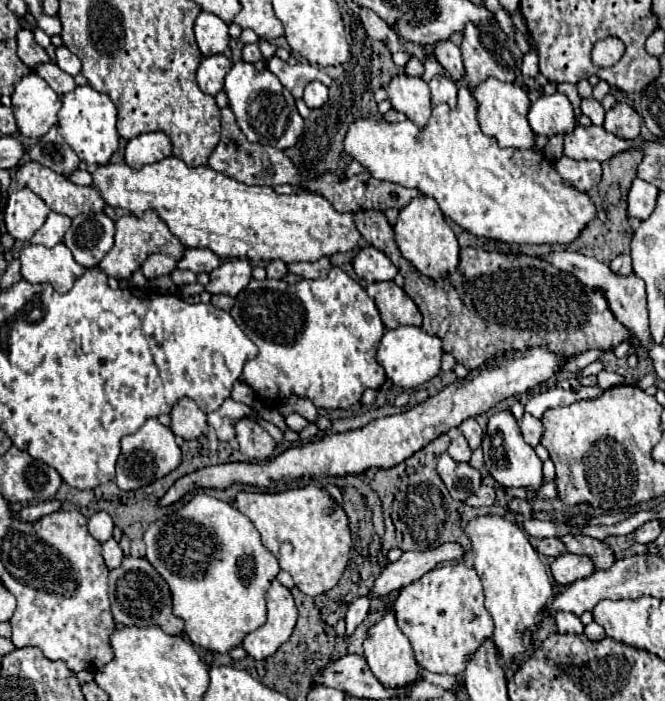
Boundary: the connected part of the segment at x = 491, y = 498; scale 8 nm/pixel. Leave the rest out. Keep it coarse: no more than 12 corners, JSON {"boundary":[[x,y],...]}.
{"boundary":[[485,486],[471,494],[465,504],[479,508],[495,502],[495,490]]}

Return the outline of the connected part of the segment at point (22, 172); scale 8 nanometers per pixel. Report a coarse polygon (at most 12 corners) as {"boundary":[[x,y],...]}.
{"boundary":[[25,162],[15,178],[53,212],[103,212],[105,200],[89,186]]}

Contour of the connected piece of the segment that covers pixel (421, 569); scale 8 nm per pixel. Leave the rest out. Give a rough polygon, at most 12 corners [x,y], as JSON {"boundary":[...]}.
{"boundary":[[457,542],[403,552],[375,580],[371,596],[399,590],[449,560],[463,560]]}

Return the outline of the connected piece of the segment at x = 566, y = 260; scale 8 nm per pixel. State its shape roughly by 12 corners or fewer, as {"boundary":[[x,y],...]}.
{"boundary":[[571,250],[541,256],[599,288],[629,330],[649,330],[643,280]]}

